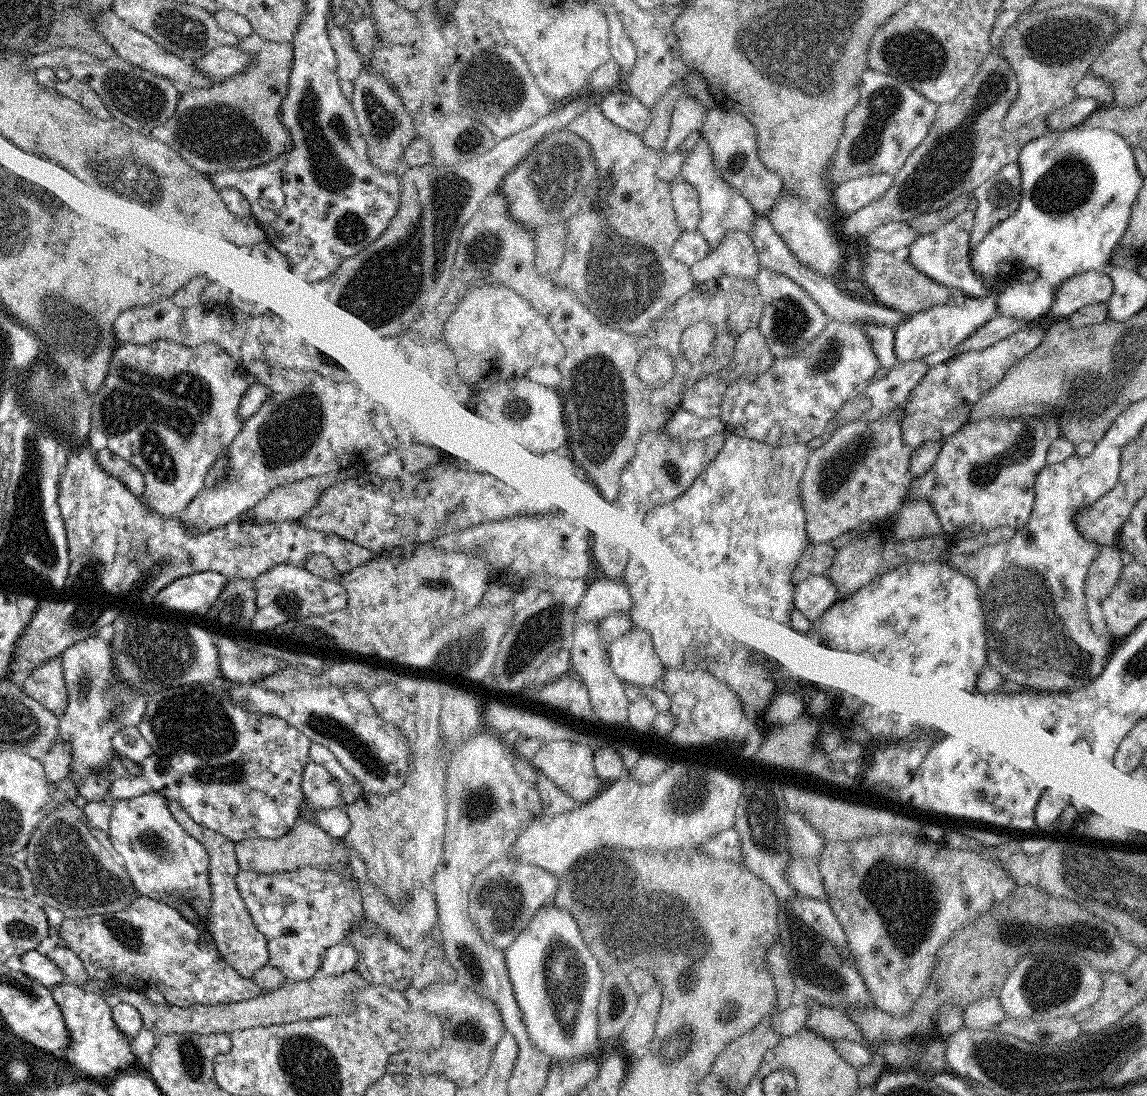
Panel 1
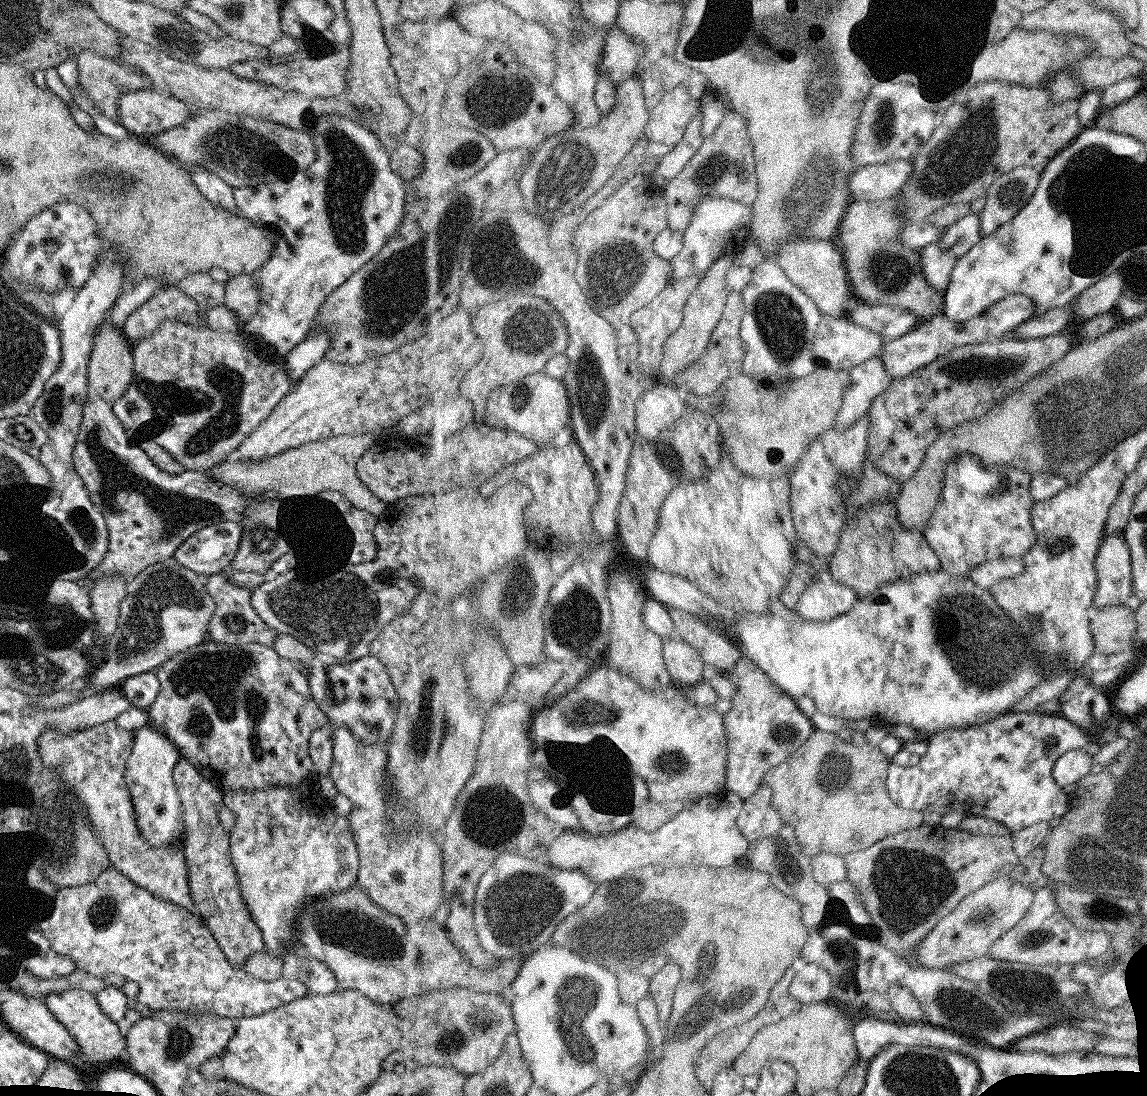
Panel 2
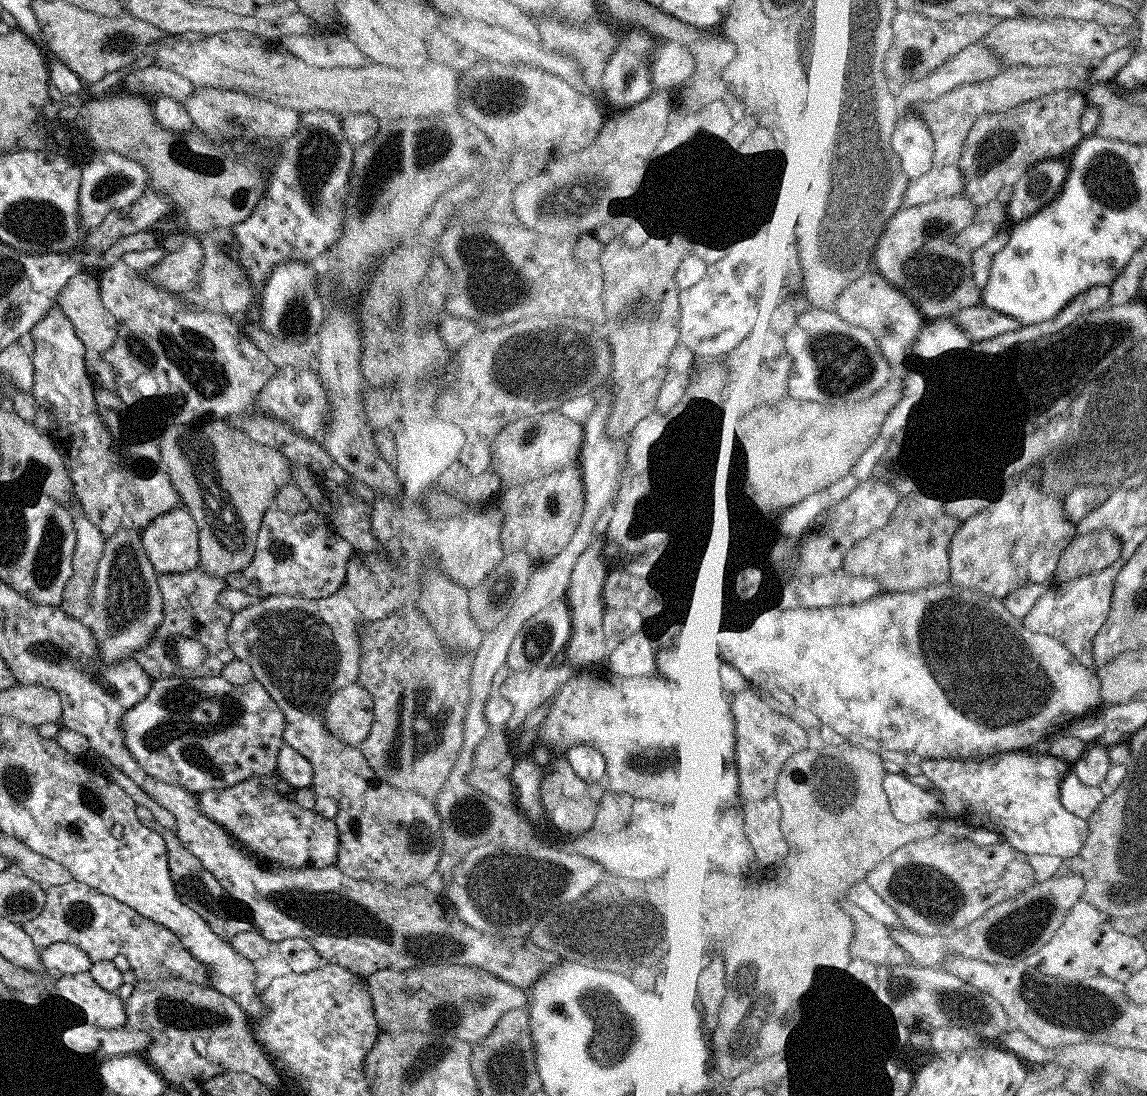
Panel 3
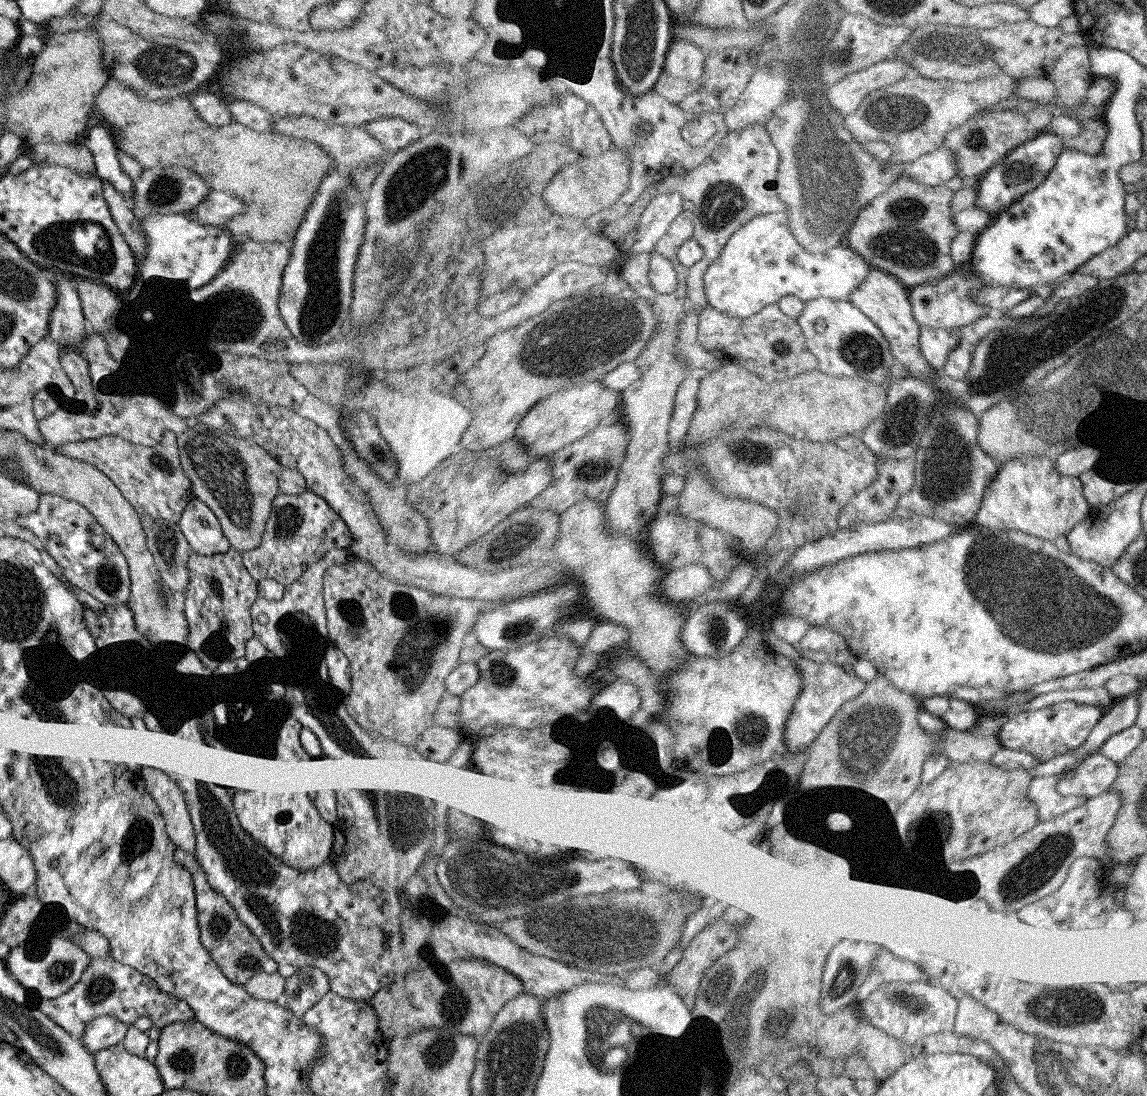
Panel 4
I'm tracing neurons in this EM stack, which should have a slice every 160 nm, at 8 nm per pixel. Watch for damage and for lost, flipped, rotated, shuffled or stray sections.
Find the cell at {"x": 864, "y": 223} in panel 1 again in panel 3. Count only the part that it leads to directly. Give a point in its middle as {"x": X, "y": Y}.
{"x": 996, "y": 151}

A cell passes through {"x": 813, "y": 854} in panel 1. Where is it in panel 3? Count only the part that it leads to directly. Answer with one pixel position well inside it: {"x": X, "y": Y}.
{"x": 863, "y": 894}

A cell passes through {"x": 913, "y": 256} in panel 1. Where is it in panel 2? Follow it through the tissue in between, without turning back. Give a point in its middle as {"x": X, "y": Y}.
{"x": 939, "y": 261}

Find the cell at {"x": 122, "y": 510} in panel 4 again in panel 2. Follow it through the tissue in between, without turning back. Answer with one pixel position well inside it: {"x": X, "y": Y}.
{"x": 0, "y": 477}

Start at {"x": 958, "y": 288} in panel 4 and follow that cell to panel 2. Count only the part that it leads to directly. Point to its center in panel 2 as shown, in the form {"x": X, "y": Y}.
{"x": 840, "y": 345}

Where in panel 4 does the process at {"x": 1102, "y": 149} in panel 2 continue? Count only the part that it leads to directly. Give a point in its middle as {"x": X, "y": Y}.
{"x": 1081, "y": 208}

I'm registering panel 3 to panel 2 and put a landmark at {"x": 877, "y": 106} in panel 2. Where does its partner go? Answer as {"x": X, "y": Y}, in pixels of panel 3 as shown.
{"x": 898, "y": 121}

